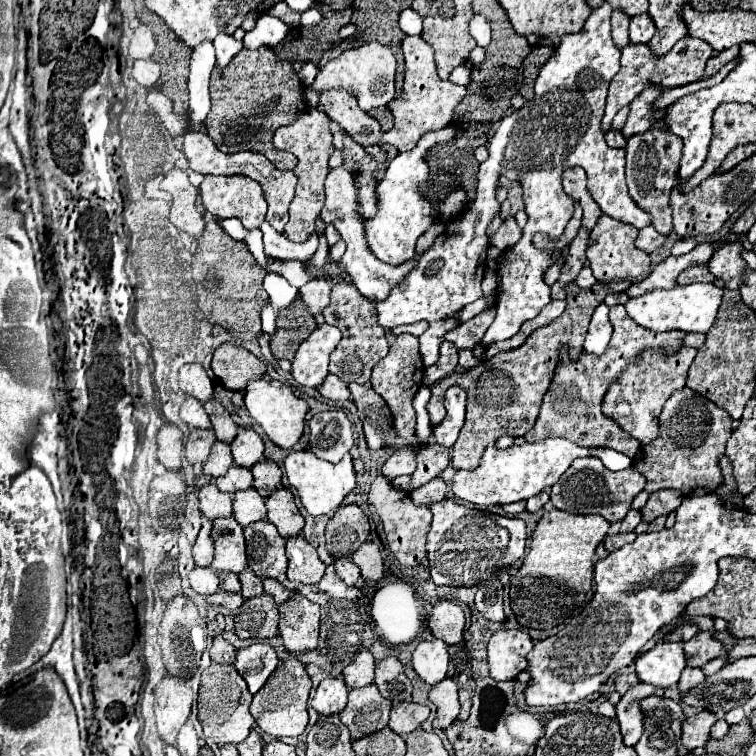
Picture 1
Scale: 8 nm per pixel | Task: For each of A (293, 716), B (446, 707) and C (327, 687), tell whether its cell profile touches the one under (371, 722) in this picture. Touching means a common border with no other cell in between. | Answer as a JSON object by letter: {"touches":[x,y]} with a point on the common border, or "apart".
{"A":"apart","B":"apart","C":{"touches":[346,702]}}

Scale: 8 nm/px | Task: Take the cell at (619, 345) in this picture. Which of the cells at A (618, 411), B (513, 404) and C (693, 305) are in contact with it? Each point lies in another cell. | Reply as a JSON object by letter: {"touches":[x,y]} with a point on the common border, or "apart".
{"A":{"touches":[617,377]},"B":{"touches":[551,379]},"C":{"touches":[650,328]}}

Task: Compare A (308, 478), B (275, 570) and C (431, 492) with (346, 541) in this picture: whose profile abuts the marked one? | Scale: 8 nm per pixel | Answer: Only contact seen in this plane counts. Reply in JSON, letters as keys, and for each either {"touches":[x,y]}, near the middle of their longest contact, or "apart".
{"A":{"touches":[335,509]},"B":"apart","C":"apart"}

